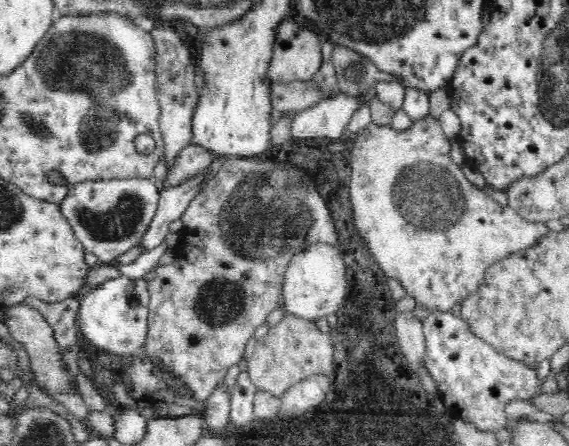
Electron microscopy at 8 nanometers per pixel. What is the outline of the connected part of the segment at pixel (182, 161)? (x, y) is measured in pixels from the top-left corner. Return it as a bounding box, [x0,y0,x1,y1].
[165,141,214,186]

